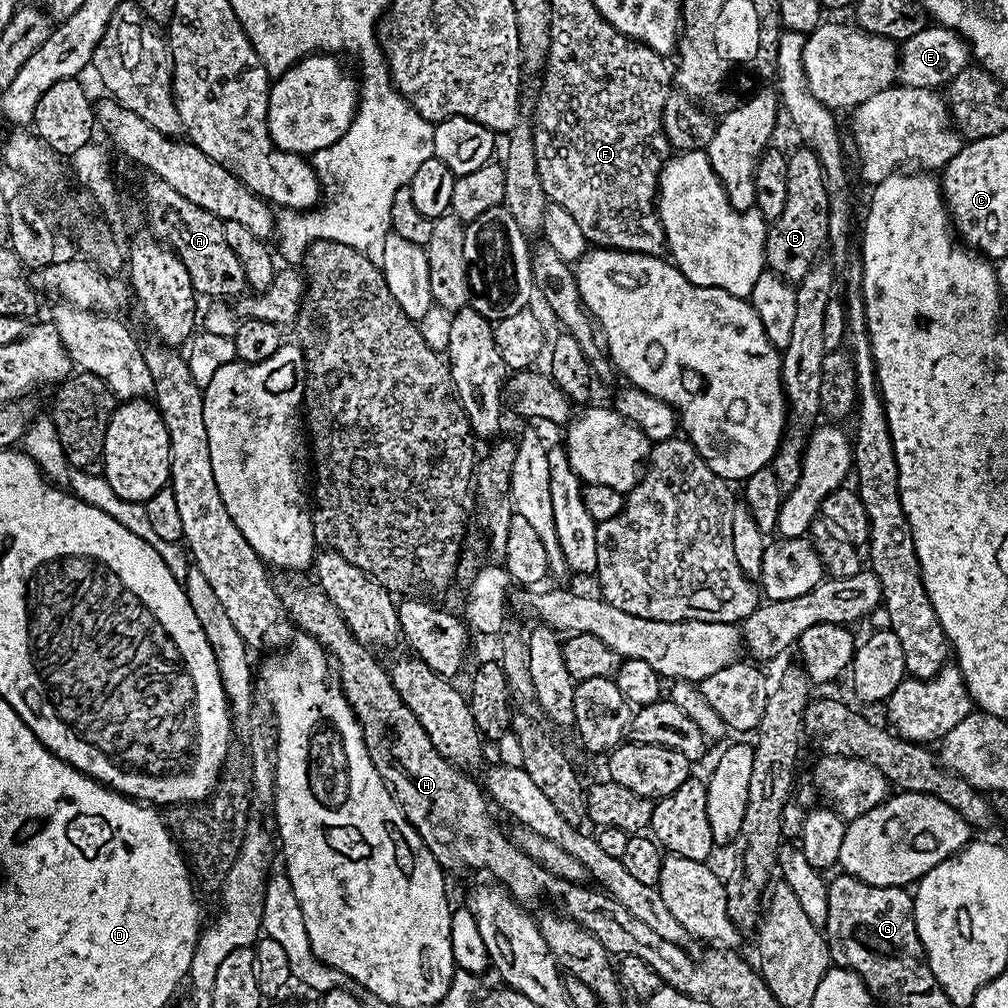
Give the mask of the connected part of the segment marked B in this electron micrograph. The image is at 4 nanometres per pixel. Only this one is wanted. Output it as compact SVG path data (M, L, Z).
M800 147L793 156L787 157L786 206L782 206L782 214L778 214L778 218L768 224L768 237L764 243L767 267L789 282L799 282L806 278L821 255L820 247L825 247L828 238L827 196L823 188L826 169L810 147Z

